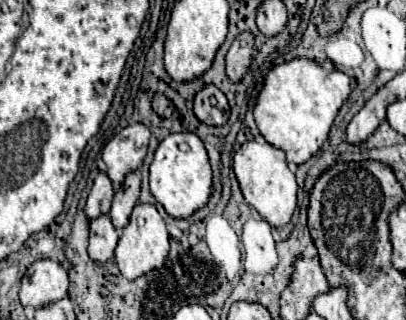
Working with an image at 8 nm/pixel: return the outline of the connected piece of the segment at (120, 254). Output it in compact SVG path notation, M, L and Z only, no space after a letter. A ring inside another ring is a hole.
M138 203L134 207L130 223L120 231L120 241L118 241L116 257L114 257L120 273L126 279L142 277L142 275L158 269L160 265L164 265L164 261L168 257L168 251L170 251L170 235L166 231L166 223L162 221L160 213L156 211L154 205Z

